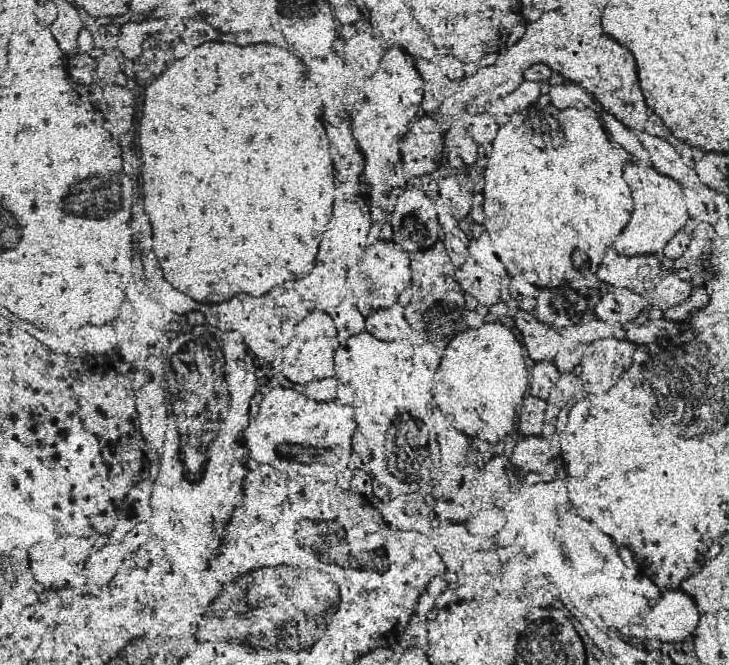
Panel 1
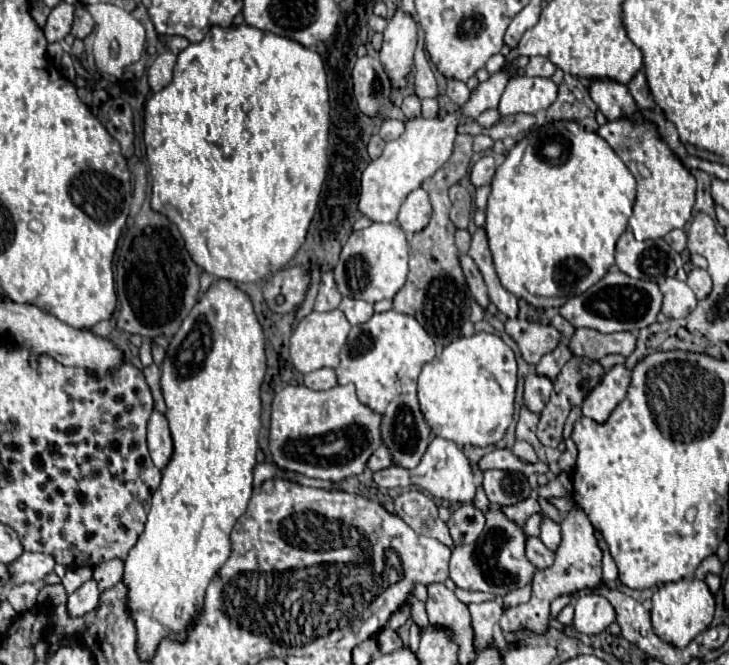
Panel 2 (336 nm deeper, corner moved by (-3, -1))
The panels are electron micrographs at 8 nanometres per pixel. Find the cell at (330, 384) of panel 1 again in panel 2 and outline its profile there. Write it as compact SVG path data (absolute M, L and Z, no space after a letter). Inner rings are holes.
M319 368L309 374L305 374L305 386L313 390L329 390L337 386L337 376L333 368Z

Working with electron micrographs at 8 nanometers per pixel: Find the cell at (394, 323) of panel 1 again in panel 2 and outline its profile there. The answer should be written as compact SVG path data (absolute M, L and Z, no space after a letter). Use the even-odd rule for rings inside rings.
M347 296L341 300L339 310L347 316L349 324L363 324L365 320L369 320L369 316L373 316L373 304Z

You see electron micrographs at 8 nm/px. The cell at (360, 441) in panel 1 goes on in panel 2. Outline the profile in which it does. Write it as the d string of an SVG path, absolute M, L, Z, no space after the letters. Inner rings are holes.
M383 444L383 446L369 458L367 466L369 466L373 472L383 470L383 468L391 468L391 466L393 466L393 456L391 456L389 448Z

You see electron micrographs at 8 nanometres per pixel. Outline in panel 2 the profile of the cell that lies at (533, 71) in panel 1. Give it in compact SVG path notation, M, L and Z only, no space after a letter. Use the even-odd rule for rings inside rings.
M533 56L525 68L525 76L543 76L543 78L551 78L553 72L557 70L557 66L545 58L545 56Z

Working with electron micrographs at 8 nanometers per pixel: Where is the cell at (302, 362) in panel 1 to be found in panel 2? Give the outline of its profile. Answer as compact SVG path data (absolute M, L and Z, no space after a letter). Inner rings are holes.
M331 310L331 312L311 312L307 314L299 326L291 334L291 360L295 368L303 374L319 370L319 368L337 368L339 364L339 350L343 348L347 334L351 330L351 324L345 320L345 314L341 310Z

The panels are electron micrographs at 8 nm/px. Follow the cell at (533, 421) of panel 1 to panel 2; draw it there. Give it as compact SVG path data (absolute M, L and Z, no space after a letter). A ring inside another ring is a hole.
M531 372L527 378L525 378L525 406L539 414L543 410L543 406L547 404L549 400L549 394L551 394L551 380L547 376L539 376L535 372Z

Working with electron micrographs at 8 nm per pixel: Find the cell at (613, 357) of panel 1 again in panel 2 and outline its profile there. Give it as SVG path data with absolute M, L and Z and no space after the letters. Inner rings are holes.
M613 366L611 370L607 370L605 380L601 380L601 384L585 398L585 402L581 406L583 416L587 416L599 424L607 422L613 408L621 400L625 400L629 382L631 382L631 376L625 366Z

